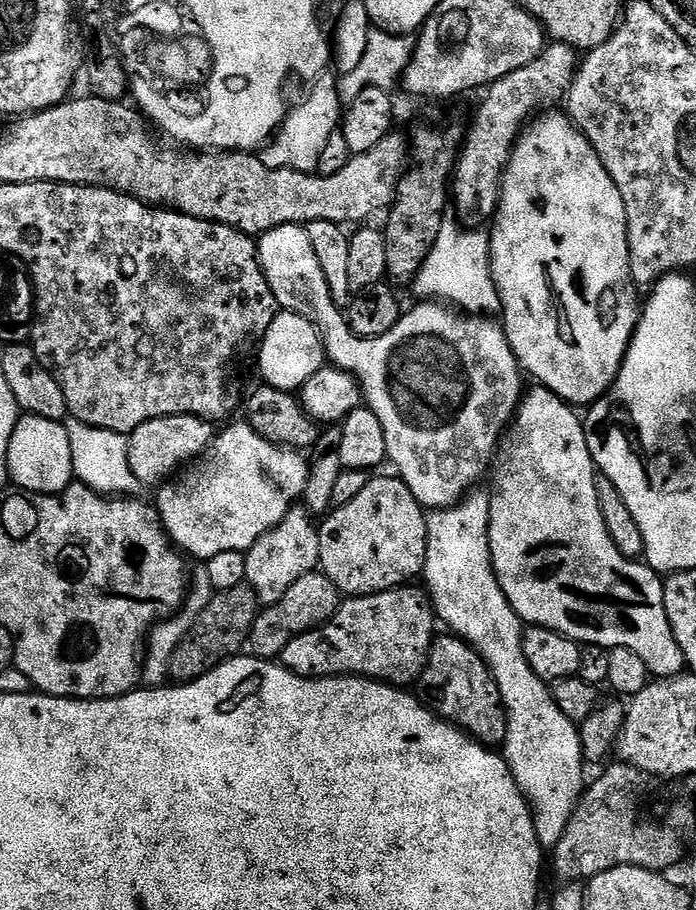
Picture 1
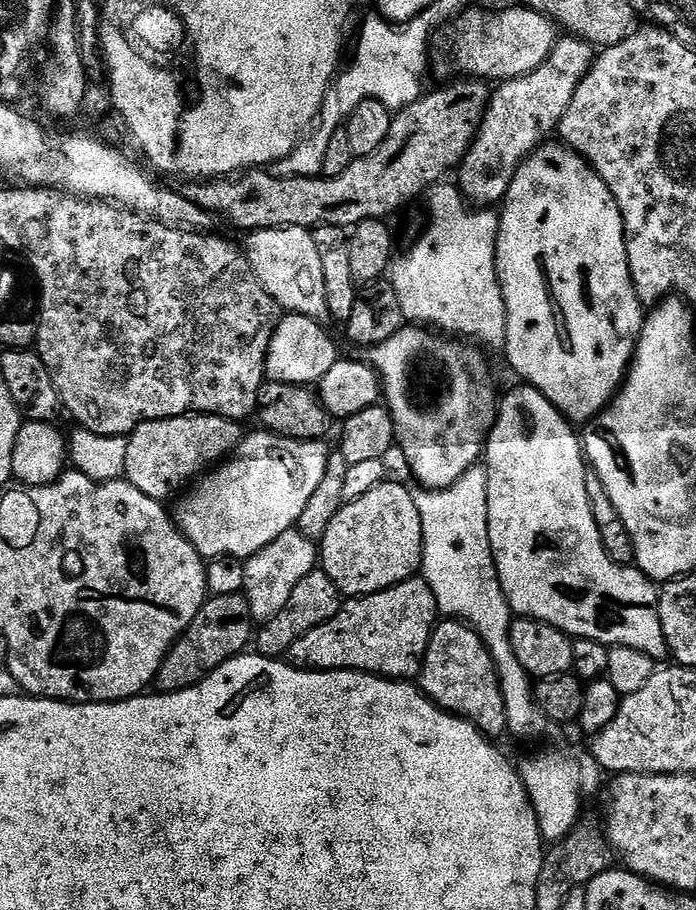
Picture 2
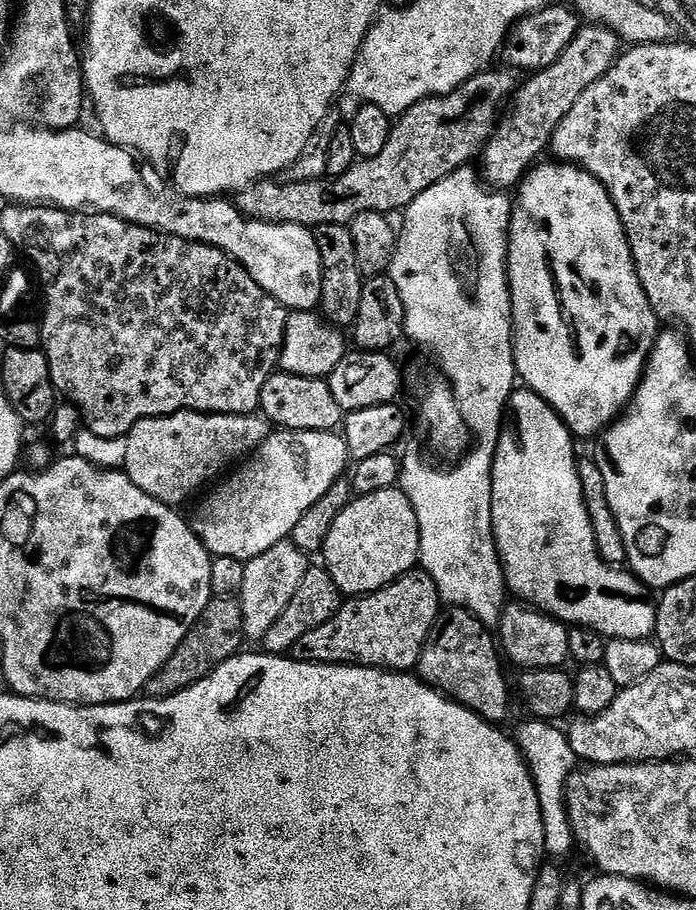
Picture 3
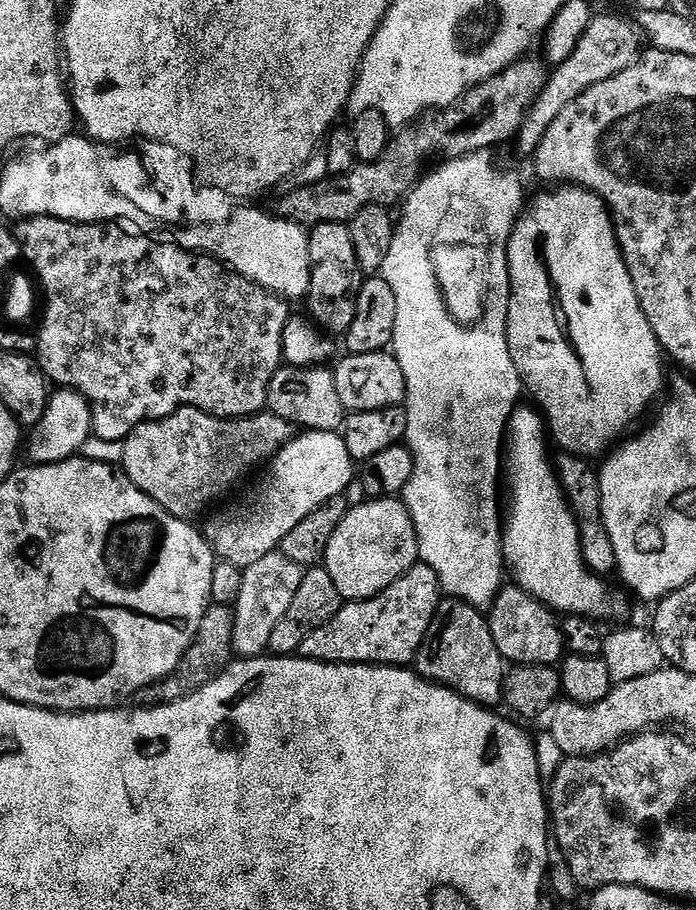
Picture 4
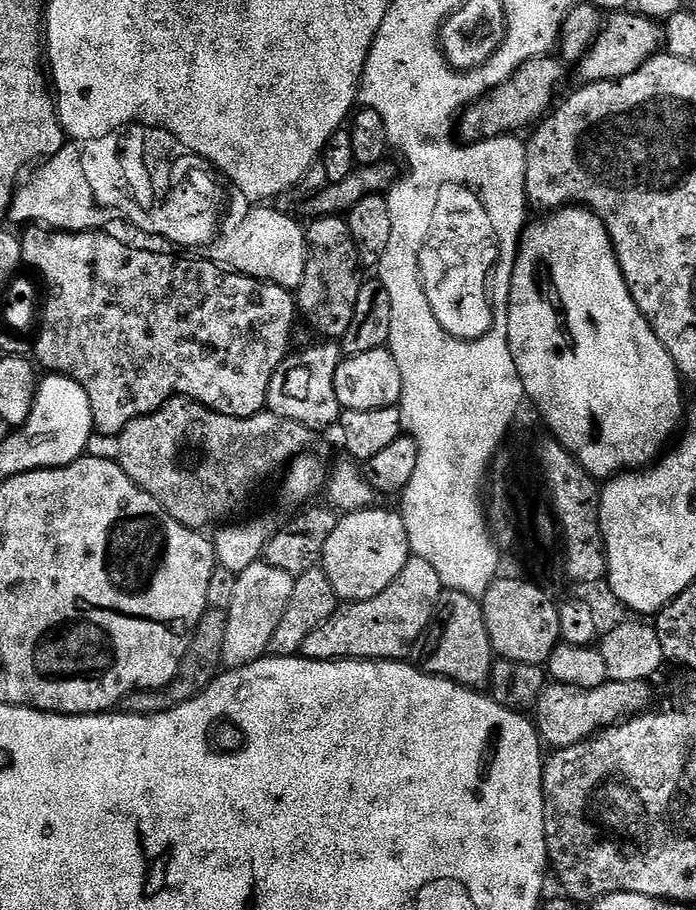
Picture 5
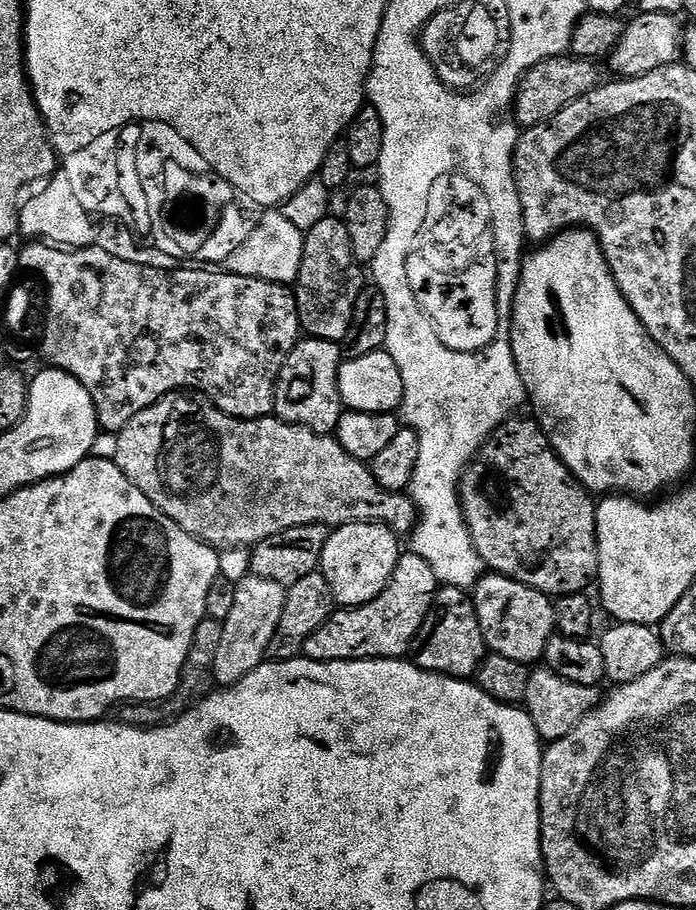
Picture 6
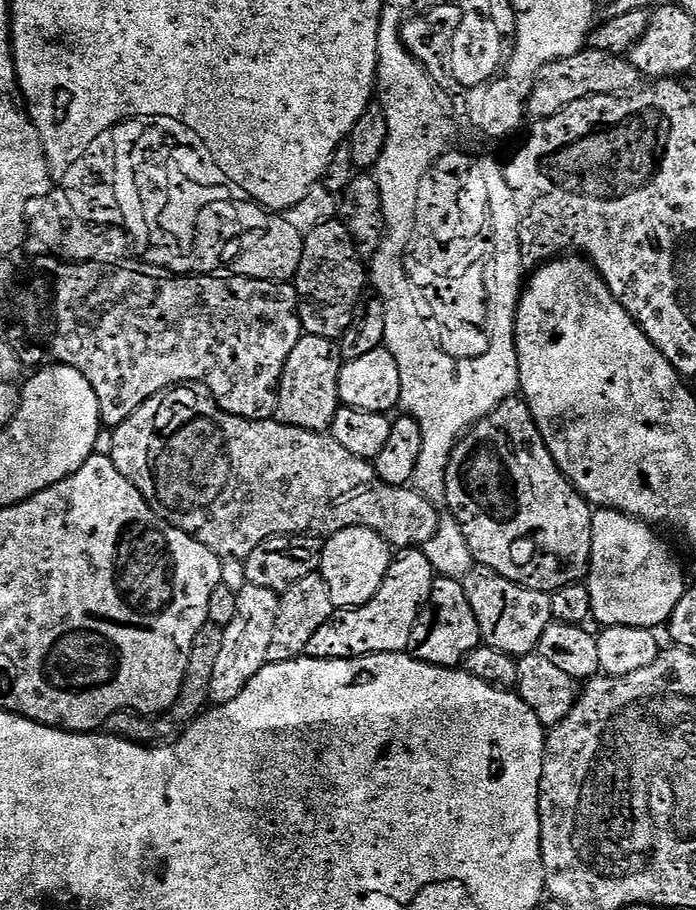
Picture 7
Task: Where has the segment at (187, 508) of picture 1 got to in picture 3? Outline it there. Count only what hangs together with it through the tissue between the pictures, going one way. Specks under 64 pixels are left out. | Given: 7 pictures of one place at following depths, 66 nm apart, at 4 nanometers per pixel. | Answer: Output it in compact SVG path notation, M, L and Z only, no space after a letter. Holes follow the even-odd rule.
M273 431L251 459L241 463L227 477L229 480L221 488L213 487L203 497L205 500L190 516L191 526L213 557L253 560L266 554L270 546L278 546L278 542L289 539L302 514L306 514L306 510L310 510L310 506L314 506L314 502L318 502L318 498L345 475L349 464L343 435Z

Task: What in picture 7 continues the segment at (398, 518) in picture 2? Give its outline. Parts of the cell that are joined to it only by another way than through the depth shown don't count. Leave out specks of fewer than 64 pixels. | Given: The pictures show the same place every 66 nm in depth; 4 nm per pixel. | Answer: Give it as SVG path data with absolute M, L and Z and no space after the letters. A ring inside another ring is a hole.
M354 526L338 530L323 541L324 549L320 555L319 574L330 590L333 609L361 608L382 586L386 570L390 570L394 559L394 549L374 530Z

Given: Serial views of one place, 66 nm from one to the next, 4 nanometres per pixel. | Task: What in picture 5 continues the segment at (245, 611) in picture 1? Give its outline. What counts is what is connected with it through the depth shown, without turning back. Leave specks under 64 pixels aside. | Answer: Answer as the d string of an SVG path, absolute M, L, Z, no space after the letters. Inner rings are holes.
M215 610L205 612L204 617L201 618L194 630L192 641L186 650L184 661L175 678L162 689L131 692L129 696L123 697L123 711L137 716L153 716L159 712L169 712L177 708L179 704L184 704L187 700L193 700L199 692L209 688L212 681L222 671L222 642L226 642L227 621L227 612L217 612Z

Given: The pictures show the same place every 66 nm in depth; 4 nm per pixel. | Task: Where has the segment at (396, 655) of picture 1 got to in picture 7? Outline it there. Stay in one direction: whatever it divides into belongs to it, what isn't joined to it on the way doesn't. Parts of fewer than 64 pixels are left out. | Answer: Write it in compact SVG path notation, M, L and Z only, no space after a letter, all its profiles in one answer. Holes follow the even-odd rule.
M406 548L395 553L390 570L386 570L386 578L382 582L382 586L378 590L378 594L374 594L374 598L370 598L370 602L366 602L361 608L345 608L343 610L333 611L332 617L326 622L322 622L320 629L314 633L314 638L310 638L310 643L306 645L304 651L305 656L313 656L316 660L353 660L359 656L373 656L374 654L382 654L383 652L403 652L407 649L410 642L410 634L414 630L414 622L418 622L418 614L426 606L426 602L430 598L430 590L432 589L432 581L434 573L430 562L426 558L426 554L420 548Z

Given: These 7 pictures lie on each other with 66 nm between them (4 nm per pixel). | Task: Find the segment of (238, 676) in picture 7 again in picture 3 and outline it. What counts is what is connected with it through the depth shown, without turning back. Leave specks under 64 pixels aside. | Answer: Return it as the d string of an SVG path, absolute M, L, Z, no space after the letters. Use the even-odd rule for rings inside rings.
M287 539L278 542L278 546L270 546L266 554L256 556L245 563L246 578L242 582L238 599L242 606L244 635L249 641L260 642L266 634L270 634L270 626L278 622L282 610L290 606L290 598L294 598L302 578L306 578L310 567L308 560L310 560L309 553L298 550L298 546L294 546L291 539Z

